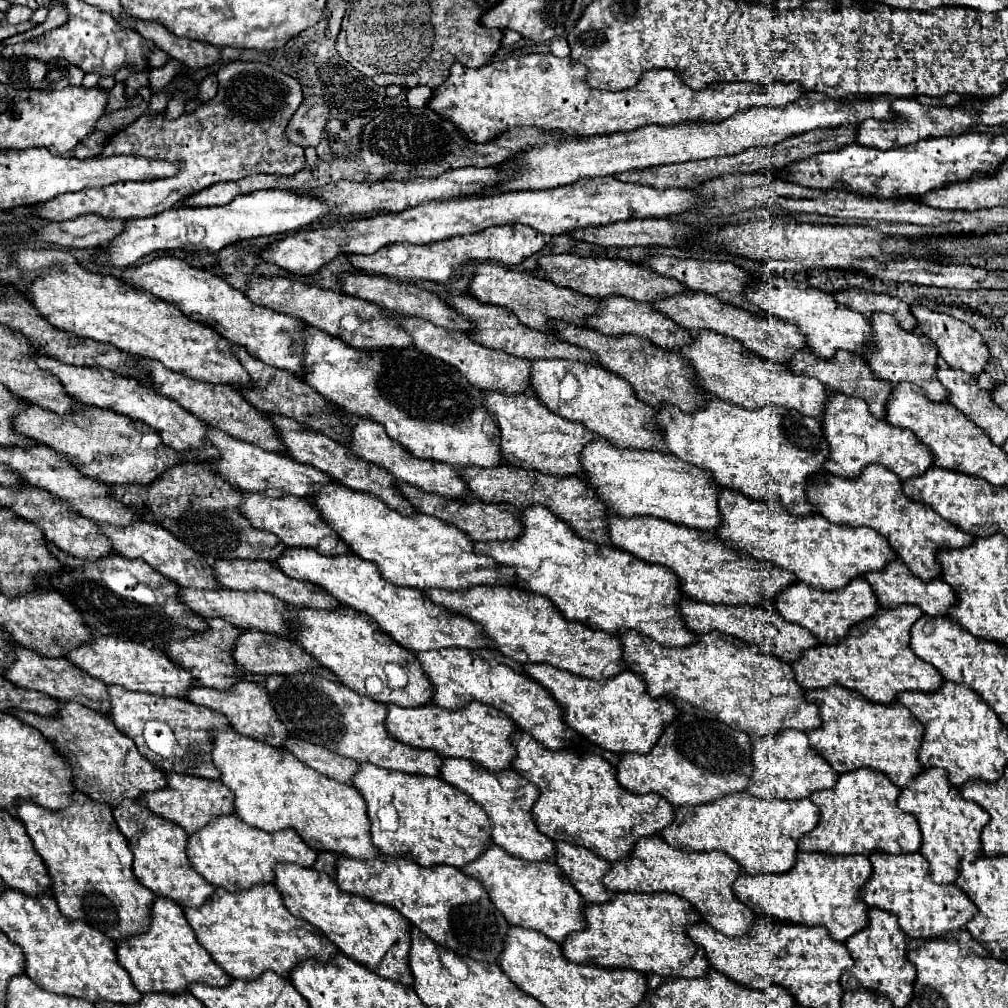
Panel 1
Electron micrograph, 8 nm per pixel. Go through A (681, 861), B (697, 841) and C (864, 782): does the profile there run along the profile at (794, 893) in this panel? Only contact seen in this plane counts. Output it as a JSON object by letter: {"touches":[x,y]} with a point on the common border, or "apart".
{"A":{"touches":[737,895]},"B":{"touches":[773,873]},"C":{"touches":[833,856]}}

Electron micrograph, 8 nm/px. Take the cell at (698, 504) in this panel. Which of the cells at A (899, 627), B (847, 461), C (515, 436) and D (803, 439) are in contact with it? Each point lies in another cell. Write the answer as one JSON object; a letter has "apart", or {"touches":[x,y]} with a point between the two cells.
{"A":"apart","B":"apart","C":{"touches":[581,453]},"D":{"touches":[697,466]}}

